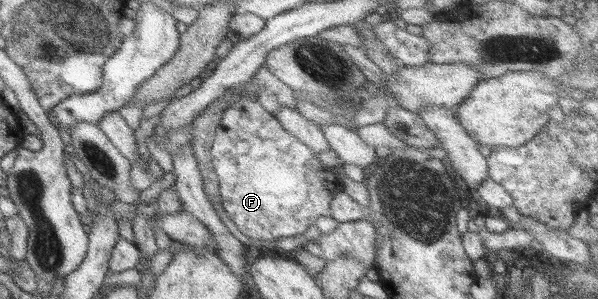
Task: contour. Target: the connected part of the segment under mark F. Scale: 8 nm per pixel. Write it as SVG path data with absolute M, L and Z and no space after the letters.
M254 95L237 99L223 110L209 154L218 180L220 206L236 230L248 239L272 242L297 234L313 236L315 220L319 216L329 216L329 202L341 190L333 169L322 165L317 153L289 135L274 116L256 102Z

